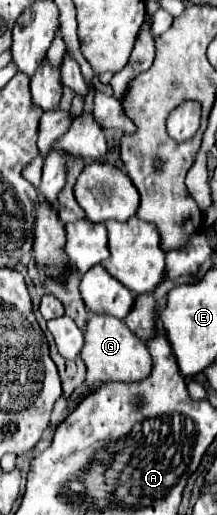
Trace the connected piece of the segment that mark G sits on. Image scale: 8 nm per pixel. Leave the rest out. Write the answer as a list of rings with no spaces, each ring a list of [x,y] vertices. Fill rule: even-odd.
[[[93,315],[87,321],[85,345],[81,355],[87,365],[85,385],[97,385],[97,383],[109,383],[109,381],[121,381],[121,383],[143,381],[147,379],[147,375],[151,375],[151,367],[153,367],[147,343],[131,335],[131,329],[125,325],[123,319],[111,319],[111,315],[107,317]]]

